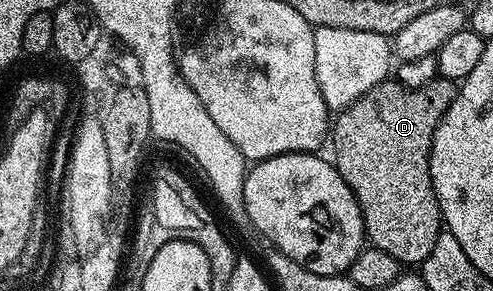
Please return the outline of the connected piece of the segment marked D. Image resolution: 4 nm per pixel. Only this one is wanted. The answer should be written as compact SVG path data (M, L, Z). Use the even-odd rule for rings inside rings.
M388 78L373 86L363 96L357 98L347 108L334 117L333 127L329 132L329 144L335 147L333 163L341 178L353 190L363 215L363 231L370 247L385 250L393 254L400 265L422 265L433 250L439 233L444 227L443 217L439 215L439 203L433 190L429 162L433 134L449 106L453 102L457 88L452 81L436 78L420 88L406 88L398 80Z

